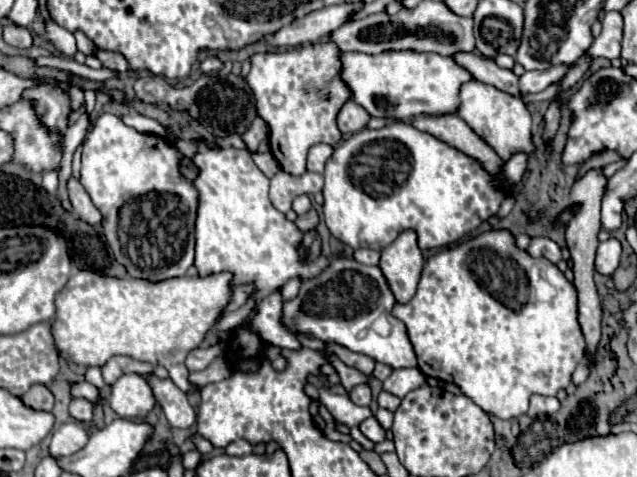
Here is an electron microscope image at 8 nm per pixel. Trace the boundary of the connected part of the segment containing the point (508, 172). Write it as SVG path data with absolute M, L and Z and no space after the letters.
M515 154L509 162L503 162L503 176L509 182L521 182L525 168L527 168L527 156L525 154Z

